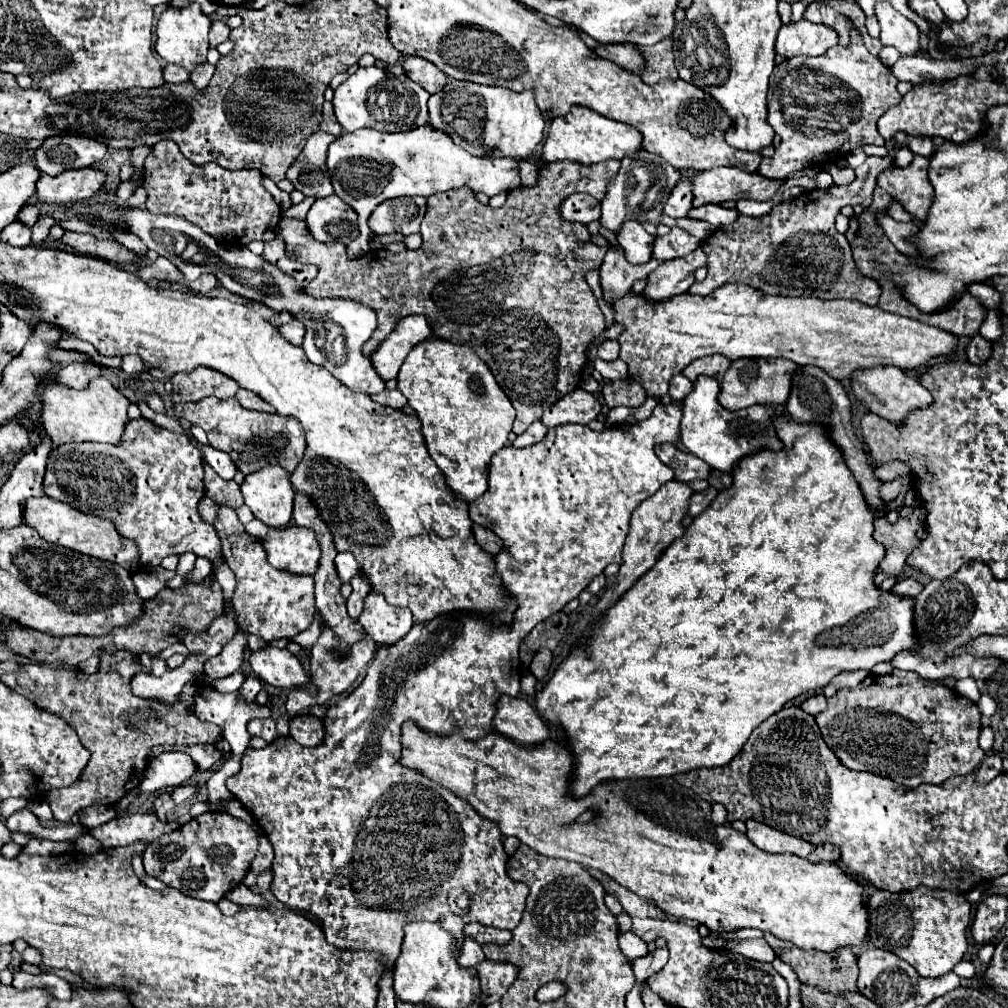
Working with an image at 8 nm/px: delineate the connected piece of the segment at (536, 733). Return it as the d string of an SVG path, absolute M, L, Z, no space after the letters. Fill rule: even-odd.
M510 695L498 697L494 729L522 745L536 745L550 737L548 725L540 719L534 707L526 699Z

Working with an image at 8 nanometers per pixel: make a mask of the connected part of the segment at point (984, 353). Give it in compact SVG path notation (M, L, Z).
M976 333L976 335L970 337L966 353L968 353L968 361L970 363L982 365L990 357L990 353L992 353L992 343L988 339L984 339L980 333Z

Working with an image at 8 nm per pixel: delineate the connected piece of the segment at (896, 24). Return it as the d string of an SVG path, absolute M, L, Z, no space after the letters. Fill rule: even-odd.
M890 3L876 5L876 17L880 21L882 45L896 47L902 55L920 55L920 29L914 21L900 15Z

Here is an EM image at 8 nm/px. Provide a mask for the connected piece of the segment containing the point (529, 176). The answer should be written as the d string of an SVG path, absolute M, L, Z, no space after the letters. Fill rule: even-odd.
M522 159L518 163L521 184L527 187L533 187L538 181L539 169L533 162Z

